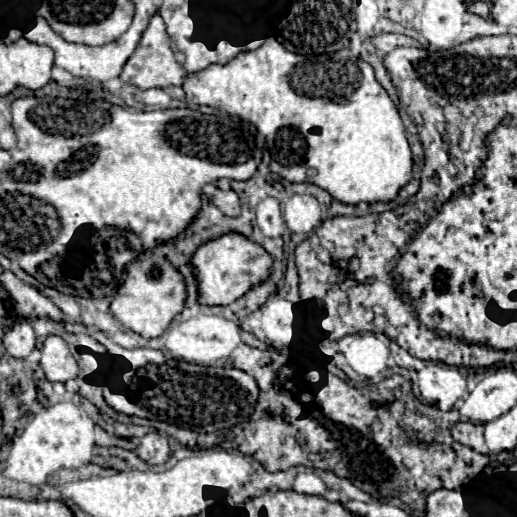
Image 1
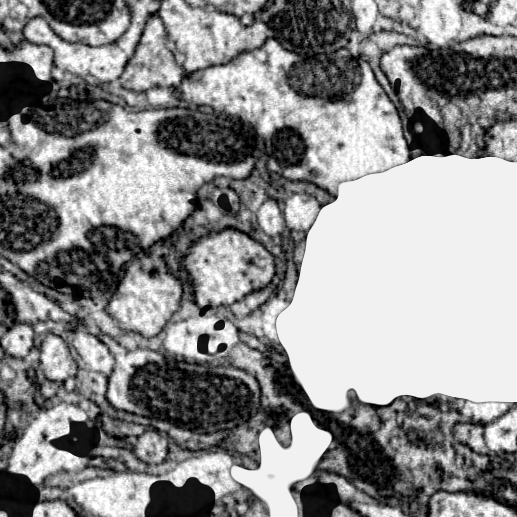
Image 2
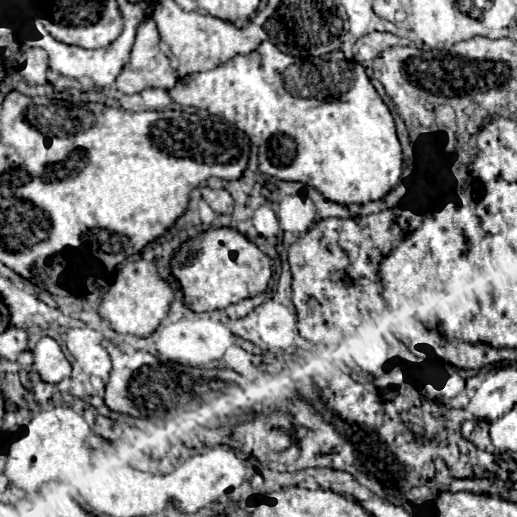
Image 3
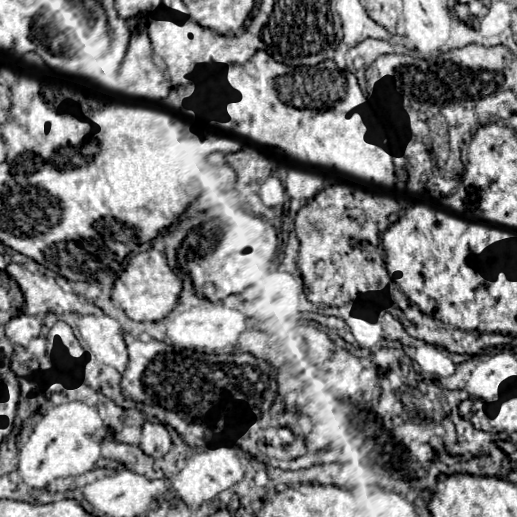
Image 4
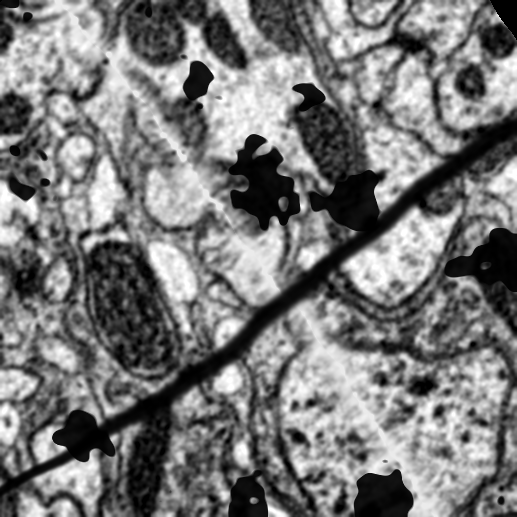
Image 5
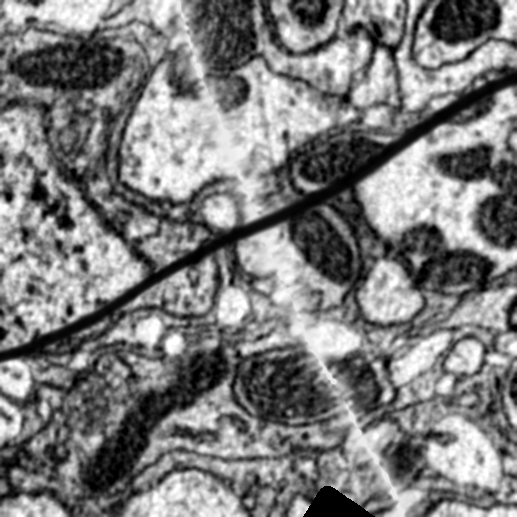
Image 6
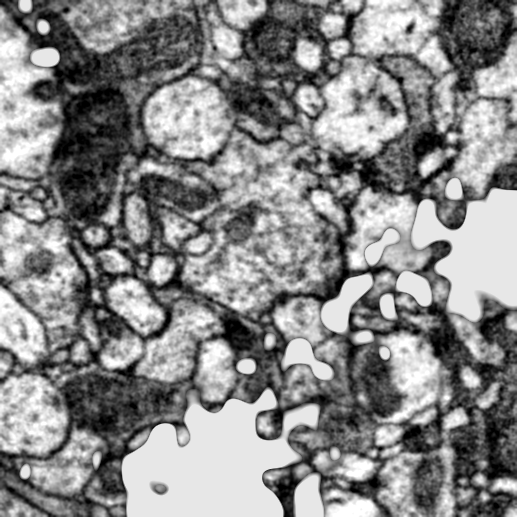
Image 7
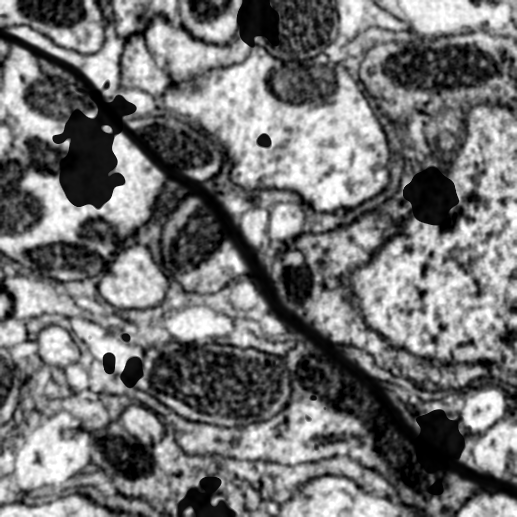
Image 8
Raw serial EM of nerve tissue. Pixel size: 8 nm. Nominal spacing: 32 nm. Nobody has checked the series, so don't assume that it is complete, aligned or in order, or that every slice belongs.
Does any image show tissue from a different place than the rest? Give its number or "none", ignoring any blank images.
7

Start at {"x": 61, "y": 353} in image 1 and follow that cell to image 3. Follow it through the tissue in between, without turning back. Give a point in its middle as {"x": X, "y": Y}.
{"x": 53, "y": 368}

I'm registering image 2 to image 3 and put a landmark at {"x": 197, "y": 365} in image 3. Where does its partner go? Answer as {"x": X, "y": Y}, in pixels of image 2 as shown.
{"x": 202, "y": 362}

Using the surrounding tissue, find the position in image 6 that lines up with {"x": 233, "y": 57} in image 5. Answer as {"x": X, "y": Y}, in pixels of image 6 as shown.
{"x": 442, "y": 164}

